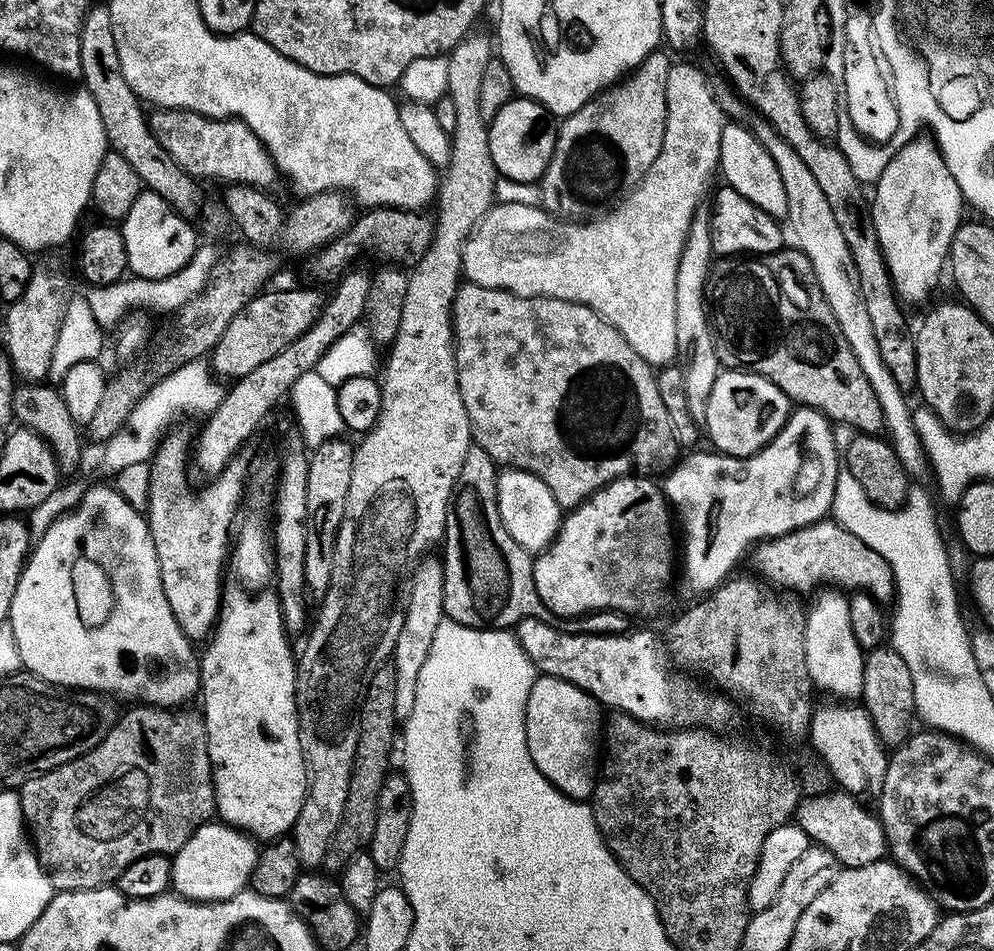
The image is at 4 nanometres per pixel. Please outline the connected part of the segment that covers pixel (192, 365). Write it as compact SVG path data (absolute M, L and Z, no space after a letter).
M205 359L191 360L171 370L168 376L157 385L155 383L144 397L137 401L123 426L103 443L98 468L104 475L114 478L126 466L147 463L156 451L161 436L167 431L166 424L178 412L198 412L202 416L209 416L221 405L227 387L215 379Z

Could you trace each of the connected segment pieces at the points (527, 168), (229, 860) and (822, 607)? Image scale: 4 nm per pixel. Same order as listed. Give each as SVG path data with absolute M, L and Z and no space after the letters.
M517 95L506 102L506 106L494 114L488 126L490 158L494 158L497 173L516 184L535 185L554 154L557 131L558 124L552 113L538 101L531 100L529 96Z
M206 823L192 835L190 842L186 842L186 846L182 846L182 850L178 850L171 857L171 887L174 889L175 895L185 896L187 900L225 900L249 887L257 855L258 844L253 837L232 827L231 824Z
M820 590L815 593L816 601L806 612L804 622L804 646L806 670L809 681L822 691L829 692L829 697L839 698L844 702L857 699L862 690L864 677L864 649L858 646L854 630L850 630L850 610L848 596L840 590Z

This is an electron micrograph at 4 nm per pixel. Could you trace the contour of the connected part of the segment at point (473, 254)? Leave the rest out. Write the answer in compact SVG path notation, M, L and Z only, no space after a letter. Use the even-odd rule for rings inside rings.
M673 63L670 78L666 78L666 134L662 138L662 150L658 154L658 158L654 158L654 166L650 166L650 170L646 170L640 183L623 197L625 200L613 212L608 212L605 216L590 221L589 224L565 222L563 219L553 216L552 213L544 211L543 207L537 206L535 203L533 203L534 205L493 203L491 210L476 225L476 229L469 234L468 241L464 243L463 275L478 286L502 288L516 296L549 296L559 300L589 304L606 323L612 324L624 335L626 342L630 342L630 346L634 346L634 350L638 350L640 356L652 358L652 355L662 355L664 348L660 344L675 345L675 274L678 272L679 256L682 254L691 220L694 218L697 208L701 207L703 200L700 199L703 198L704 191L707 190L708 183L712 180L712 175L717 175L720 163L720 139L725 123L726 117L724 117L723 110L720 109L719 102L716 101L716 92L712 89L707 74L696 64Z

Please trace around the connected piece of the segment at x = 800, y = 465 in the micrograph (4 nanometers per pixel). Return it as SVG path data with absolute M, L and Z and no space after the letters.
M800 406L795 410L789 411L788 421L784 423L779 434L776 435L765 448L759 448L754 455L741 458L739 456L725 456L716 450L711 450L712 452L696 452L693 456L686 457L684 461L681 459L679 463L667 473L667 476L669 475L668 481L663 481L662 484L664 494L669 505L674 509L675 515L678 517L679 527L680 524L684 527L684 540L682 536L682 568L684 564L684 580L694 591L700 592L696 594L707 594L711 592L713 588L719 588L725 580L729 579L730 573L733 571L731 568L735 566L740 555L742 555L744 551L745 555L757 542L774 536L785 536L786 533L798 530L802 526L825 519L825 517L831 513L832 503L834 502L834 490L836 489L836 479L842 469L842 460L838 455L838 447L835 444L833 427L833 421L829 420L827 416L822 415L818 410Z

